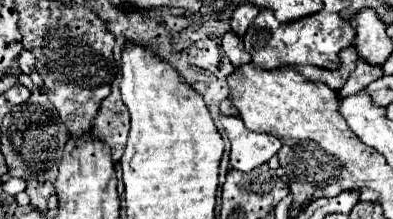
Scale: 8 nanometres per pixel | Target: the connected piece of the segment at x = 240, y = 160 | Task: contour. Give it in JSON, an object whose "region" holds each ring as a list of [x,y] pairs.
{"region":[[[220,116],[220,122],[232,144],[230,166],[240,172],[254,170],[256,166],[268,162],[282,148],[278,138],[250,132],[238,116]]]}

